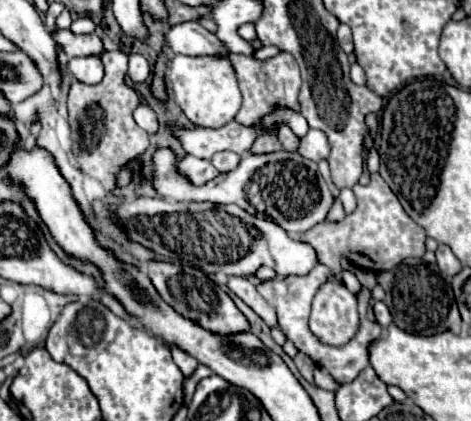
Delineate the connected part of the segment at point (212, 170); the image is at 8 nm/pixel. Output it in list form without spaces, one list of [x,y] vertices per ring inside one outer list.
[[[195,156],[181,158],[177,162],[177,172],[181,176],[185,176],[193,186],[203,186],[205,182],[213,180],[219,174],[219,170],[209,160],[195,158]]]

